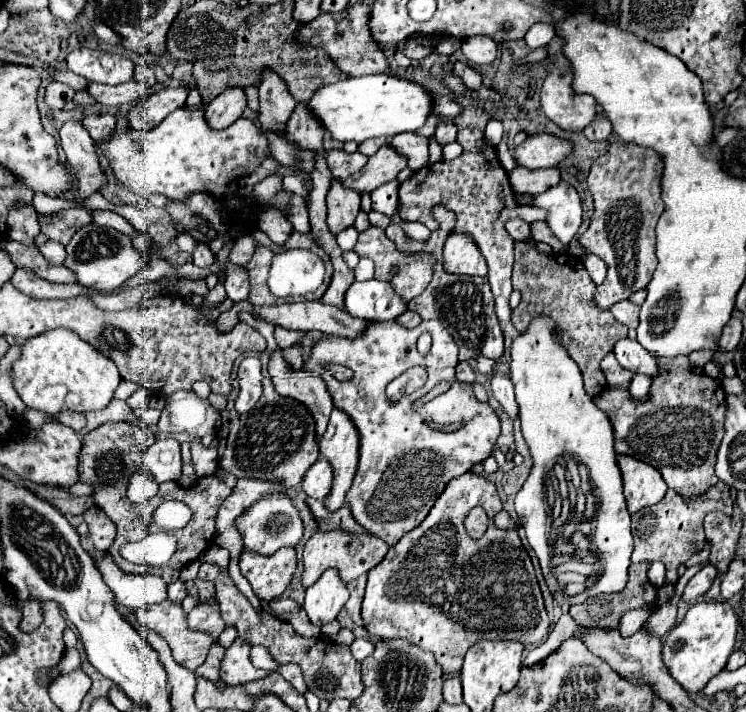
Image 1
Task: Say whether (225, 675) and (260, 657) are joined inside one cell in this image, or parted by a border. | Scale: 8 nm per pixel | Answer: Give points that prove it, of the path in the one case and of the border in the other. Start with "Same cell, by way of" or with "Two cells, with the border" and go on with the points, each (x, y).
Two cells, with the border (253, 644), (250, 654), (250, 658), (253, 665), (257, 669), (263, 669), (264, 671), (269, 672)

